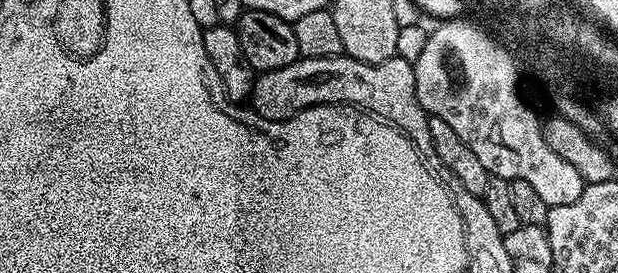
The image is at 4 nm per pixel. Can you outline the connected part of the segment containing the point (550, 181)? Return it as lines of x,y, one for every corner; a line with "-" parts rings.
444,19
435,24
435,29
430,29
421,56
413,63
415,89
421,106
427,111
428,117
439,116
453,126
457,138
461,138
461,142
465,142
465,146
477,154
477,159
488,174
497,174
502,180
529,182
529,186
533,186
533,190
537,190
537,194
541,194
549,206
577,202
585,182
581,174
577,174
577,170
573,170
573,166
561,158
561,154
553,154
553,150
549,150
549,142
545,142
543,137
541,116
523,101
519,93
520,64
485,27
478,23
470,24
465,19

